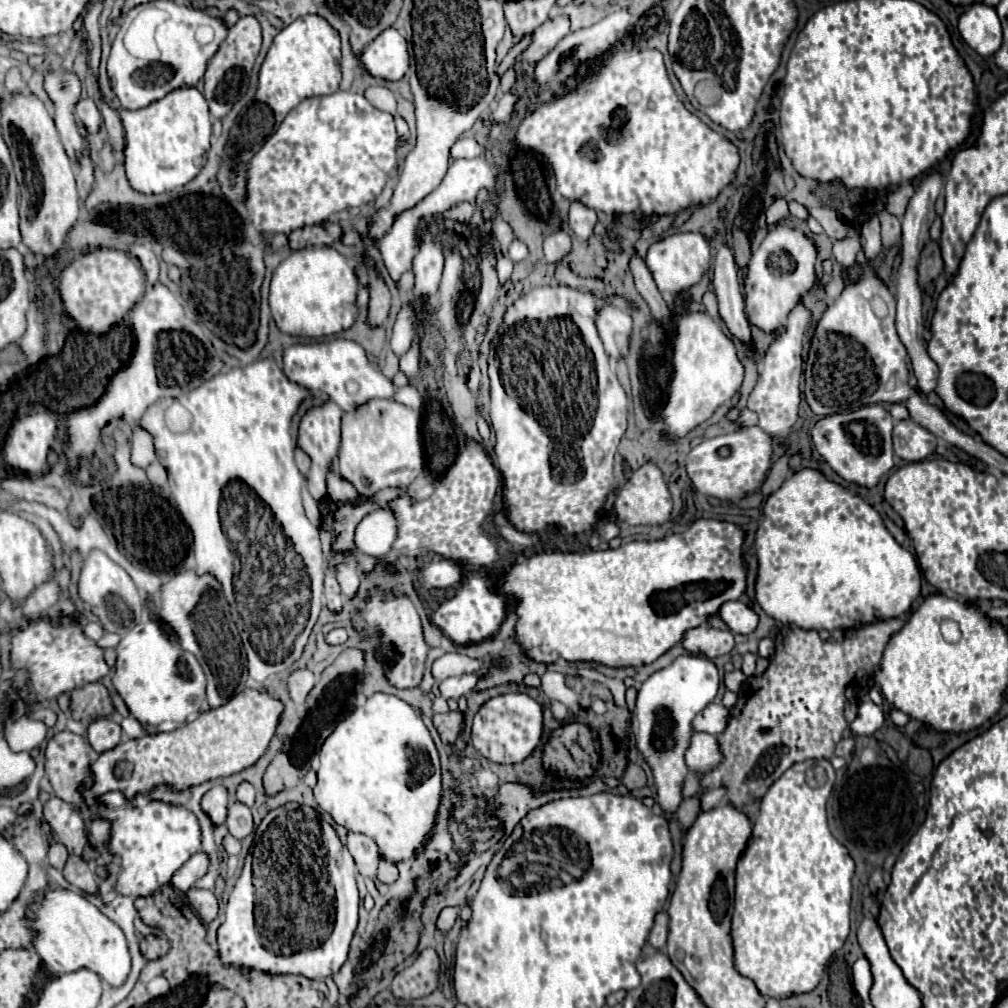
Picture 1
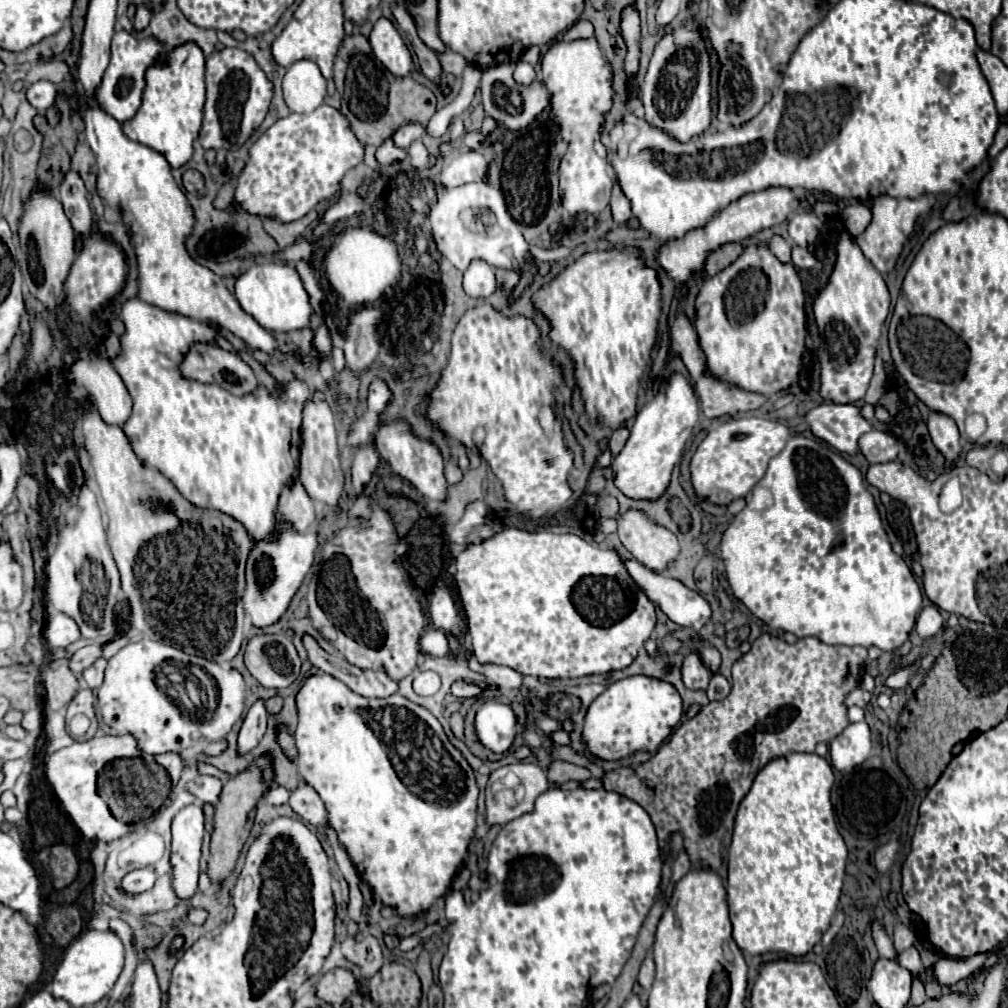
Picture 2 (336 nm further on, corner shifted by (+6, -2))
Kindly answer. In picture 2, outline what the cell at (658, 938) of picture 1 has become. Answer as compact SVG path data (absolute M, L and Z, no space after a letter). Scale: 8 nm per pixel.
M648 954L640 966L640 972L638 972L638 982L644 990L648 990L652 986L652 980L654 980L654 960L652 960L652 954Z

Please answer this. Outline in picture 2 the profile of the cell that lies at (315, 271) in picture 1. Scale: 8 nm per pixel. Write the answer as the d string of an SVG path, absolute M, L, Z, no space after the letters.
M264 262L264 264L250 266L242 276L238 276L234 296L242 306L242 310L252 318L256 318L258 324L270 332L302 330L302 328L308 328L312 318L310 296L304 288L300 274L290 264Z

